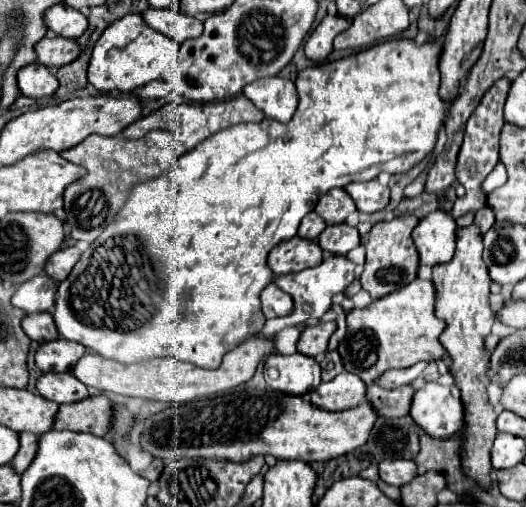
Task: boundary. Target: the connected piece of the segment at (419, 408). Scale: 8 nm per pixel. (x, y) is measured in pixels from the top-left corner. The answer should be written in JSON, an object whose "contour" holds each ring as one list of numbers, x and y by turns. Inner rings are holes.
{"contour":[[451,375,424,383,412,399,410,417,432,437,446,439,464,429,464,405]]}

